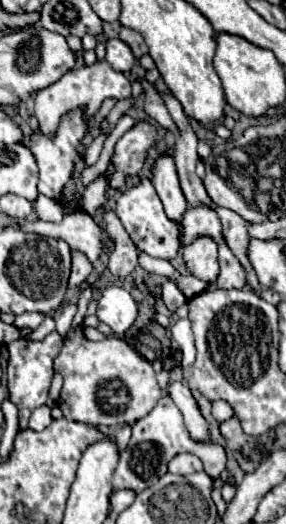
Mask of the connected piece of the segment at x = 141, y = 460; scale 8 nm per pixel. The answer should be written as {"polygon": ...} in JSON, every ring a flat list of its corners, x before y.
{"polygon":[[166,395,156,403,156,407,146,417,142,417,140,421,134,423,130,443,128,443,126,451,120,455,118,467,112,477,114,491,130,489,134,493,142,493,144,489,156,485,160,481,160,477,168,471,168,461,178,453,196,453,196,457,204,463,204,471,212,479,216,479,226,469,224,449,216,443,194,443,184,427,182,413,172,403,172,399]]}

